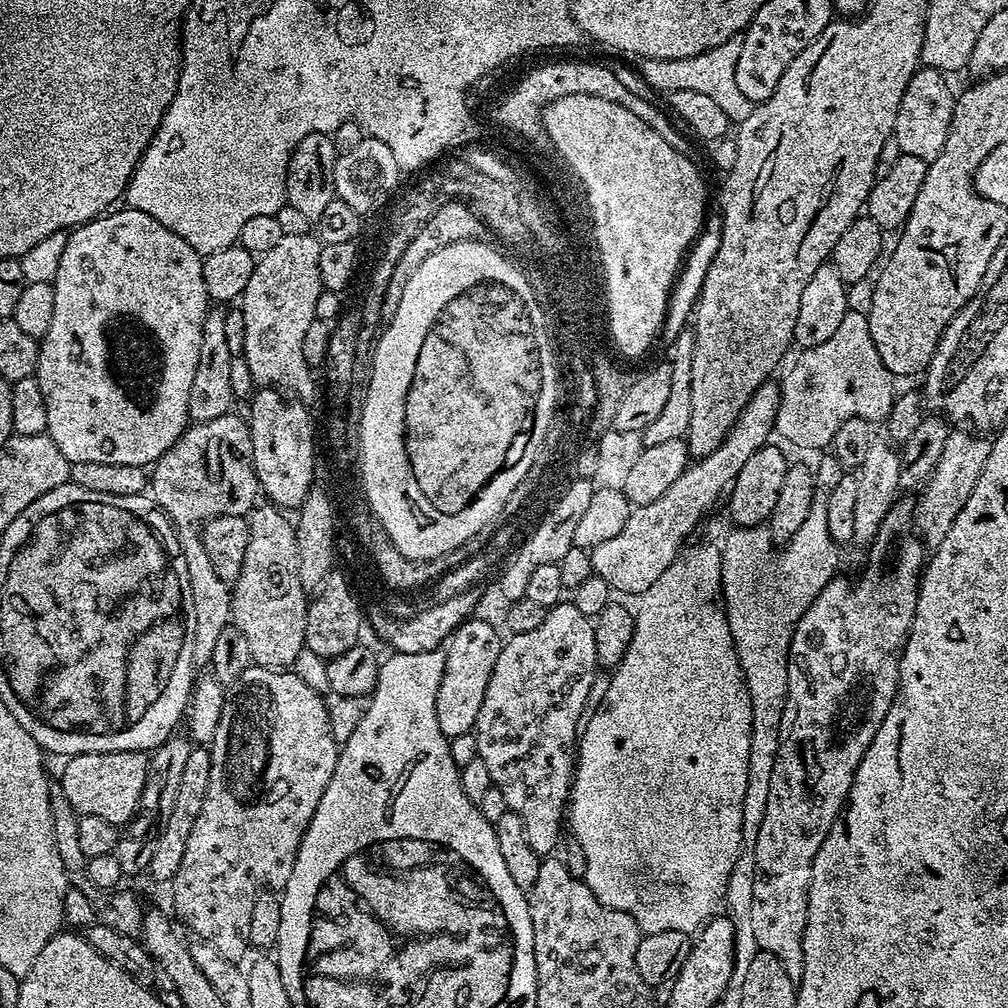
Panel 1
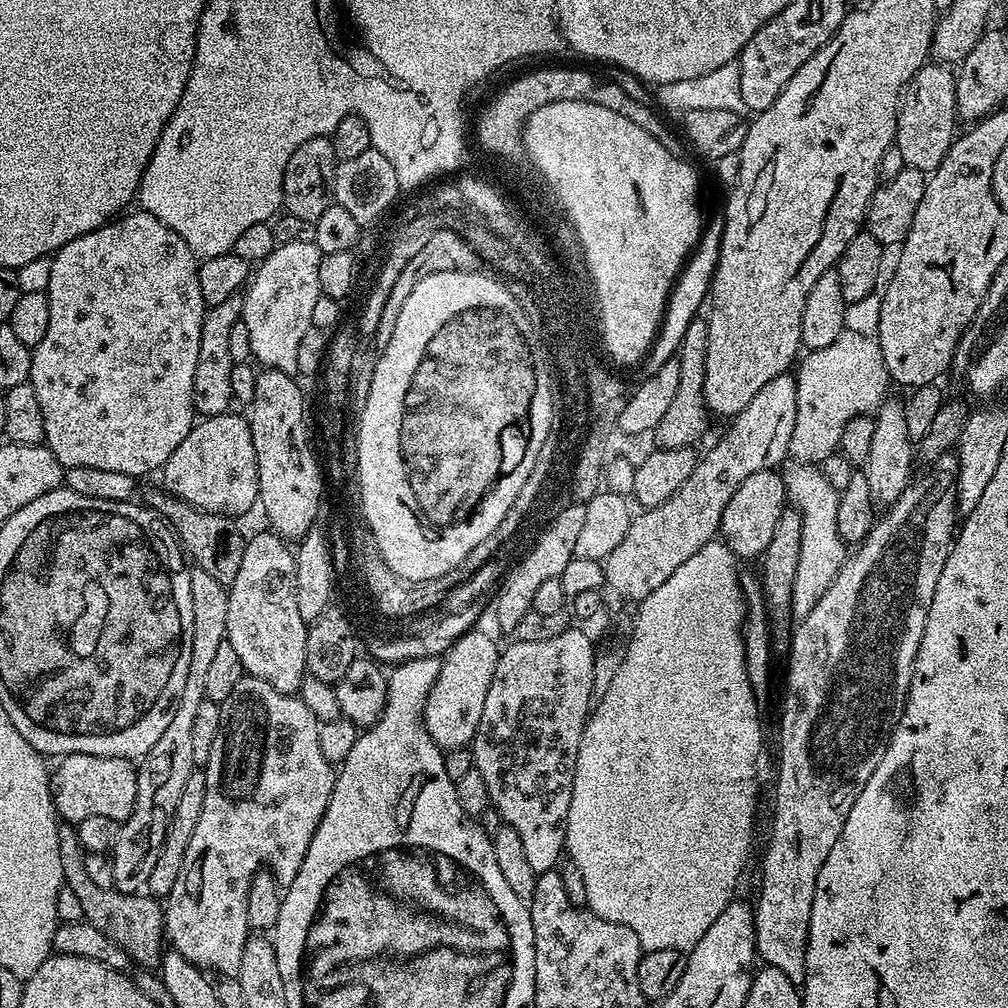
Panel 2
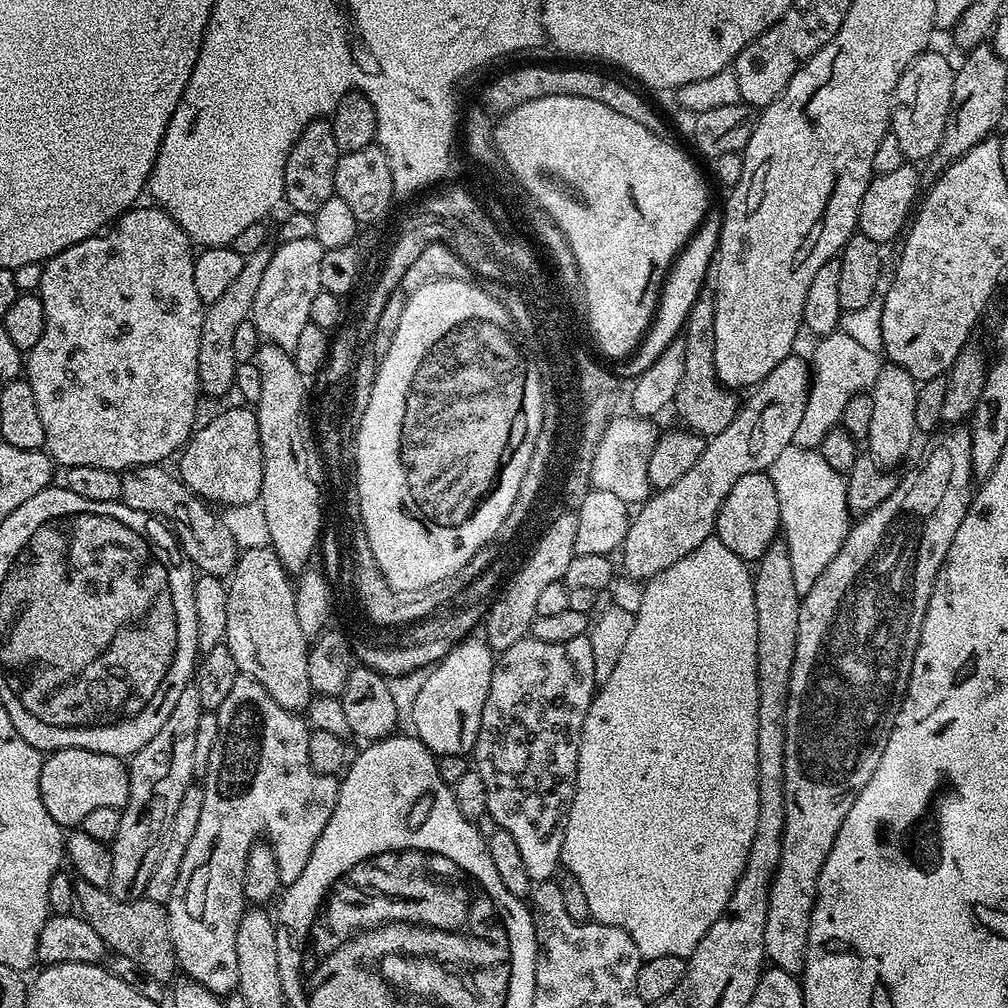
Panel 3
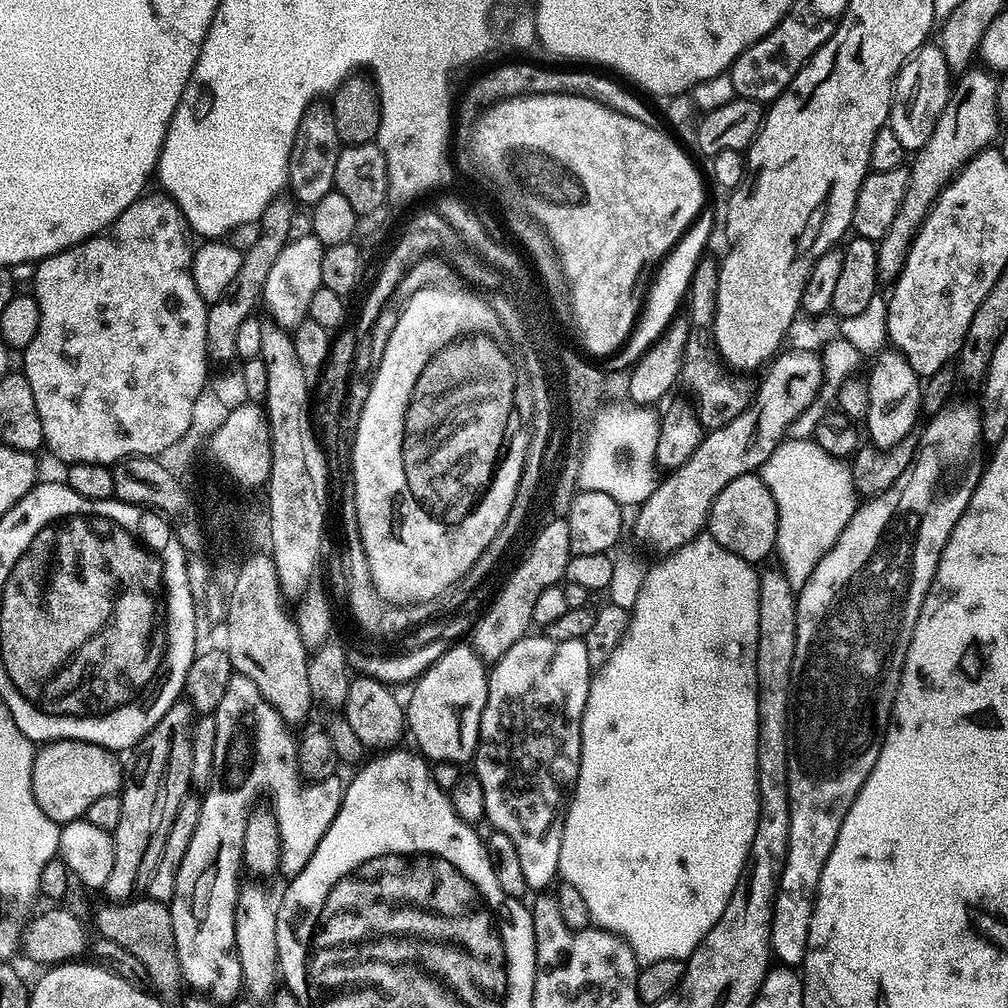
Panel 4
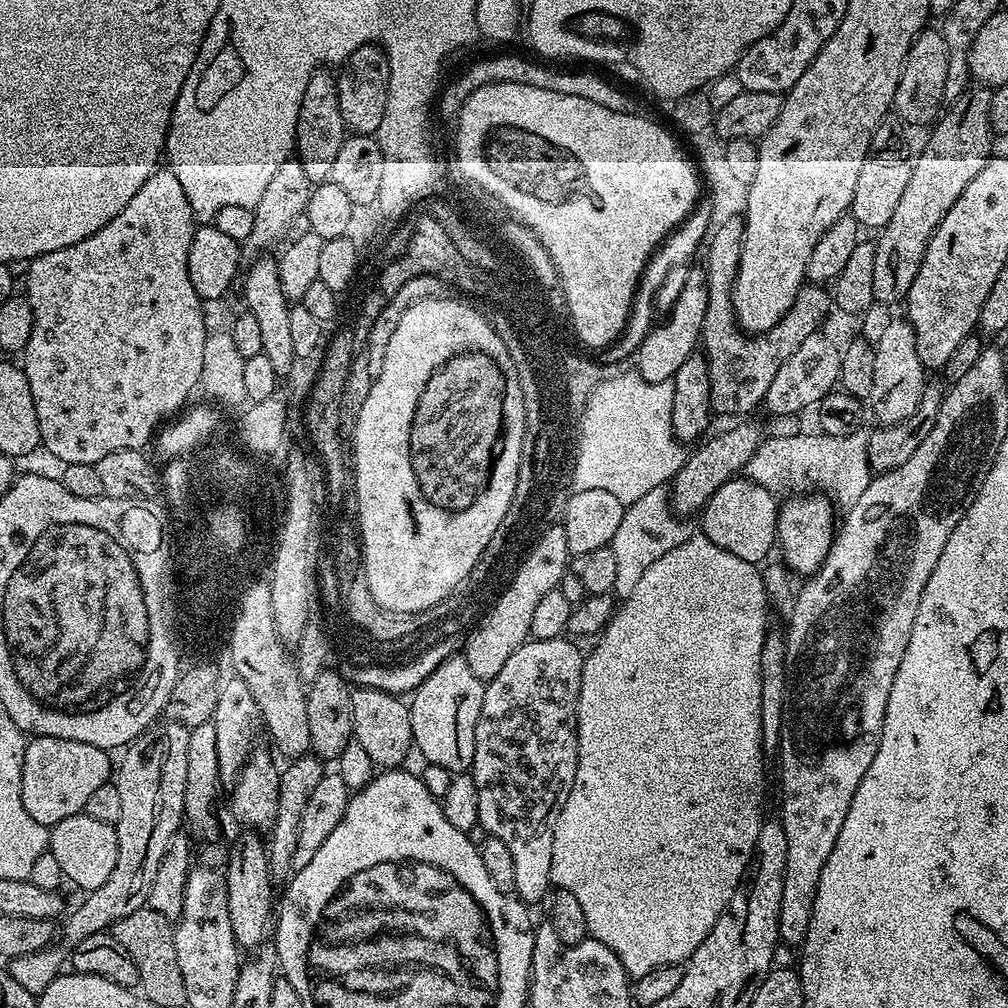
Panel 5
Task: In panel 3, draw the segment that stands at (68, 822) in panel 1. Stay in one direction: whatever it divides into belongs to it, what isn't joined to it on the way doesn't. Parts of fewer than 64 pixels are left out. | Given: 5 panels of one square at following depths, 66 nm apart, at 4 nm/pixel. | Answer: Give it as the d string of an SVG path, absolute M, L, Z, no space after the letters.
M77 879L75 883L76 900L80 903L79 915L90 922L94 930L98 930L98 938L102 938L106 947L115 955L138 962L138 966L142 966L150 978L158 978L160 984L167 985L178 972L174 942L170 942L167 907L147 898L119 900L112 896L108 888L99 888L82 879Z

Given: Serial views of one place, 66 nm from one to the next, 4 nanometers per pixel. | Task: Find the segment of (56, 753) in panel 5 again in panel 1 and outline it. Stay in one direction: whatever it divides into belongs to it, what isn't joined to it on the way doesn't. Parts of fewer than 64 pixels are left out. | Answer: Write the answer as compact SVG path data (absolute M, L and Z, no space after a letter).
M83 752L65 763L68 765L58 780L58 787L80 816L104 818L110 824L124 826L140 806L149 763L143 752Z

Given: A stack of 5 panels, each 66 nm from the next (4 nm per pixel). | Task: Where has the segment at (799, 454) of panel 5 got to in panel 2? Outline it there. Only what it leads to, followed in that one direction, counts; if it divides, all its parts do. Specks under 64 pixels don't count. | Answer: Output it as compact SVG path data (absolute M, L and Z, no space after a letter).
M796 462L791 466L793 468L789 472L783 473L784 491L791 507L798 509L802 518L802 544L798 550L798 574L792 591L792 611L797 617L803 618L815 606L818 598L826 594L830 582L834 582L846 559L846 545L840 539L838 530L840 493L830 486L817 465Z

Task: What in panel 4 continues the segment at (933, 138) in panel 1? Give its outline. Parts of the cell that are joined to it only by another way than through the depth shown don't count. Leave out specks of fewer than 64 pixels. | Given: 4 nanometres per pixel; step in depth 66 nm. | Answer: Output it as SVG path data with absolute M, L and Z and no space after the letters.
M939 43L923 44L900 67L900 73L896 76L896 86L892 90L892 108L888 111L887 125L892 128L905 150L919 150L931 138L942 110L946 110L953 87L954 76L946 66L946 58Z

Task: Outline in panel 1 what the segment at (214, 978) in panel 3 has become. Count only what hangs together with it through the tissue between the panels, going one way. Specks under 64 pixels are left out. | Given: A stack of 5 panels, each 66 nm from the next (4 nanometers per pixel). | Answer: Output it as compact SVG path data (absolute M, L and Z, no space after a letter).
M249 666L240 676L234 692L237 696L225 699L222 710L222 722L218 726L218 734L214 734L214 742L210 745L212 765L210 766L210 786L206 786L206 802L202 802L202 814L198 814L198 822L194 822L194 830L190 830L190 842L186 842L186 854L182 854L182 866L176 879L171 881L172 904L176 907L175 915L184 919L183 927L212 943L211 947L219 956L224 956L233 962L243 961L244 951L249 951L250 920L255 908L255 902L260 896L263 884L272 890L282 890L294 870L296 855L300 849L302 838L318 810L318 802L322 802L322 794L326 794L326 786L330 786L330 778L334 774L334 766L338 755L338 745L330 734L330 718L328 704L325 699L306 686L302 678L292 670L277 670Z

